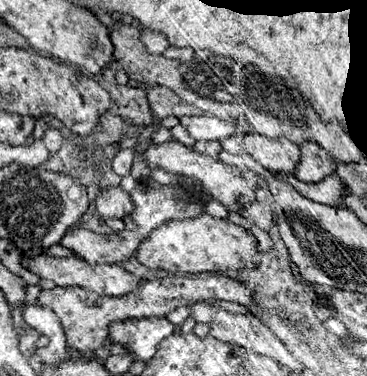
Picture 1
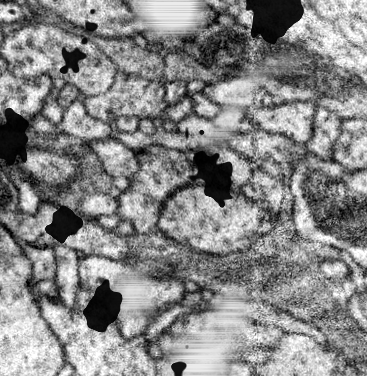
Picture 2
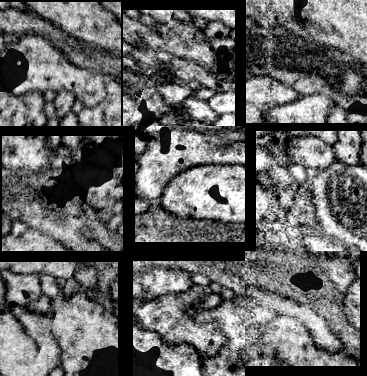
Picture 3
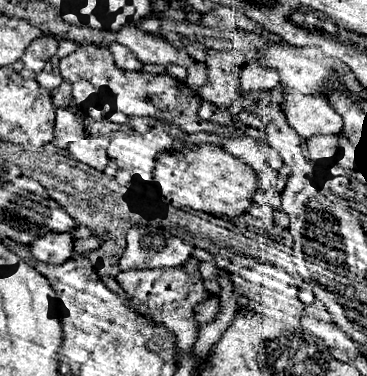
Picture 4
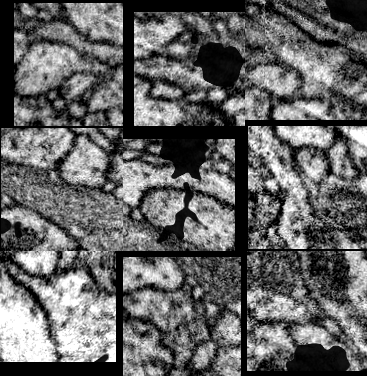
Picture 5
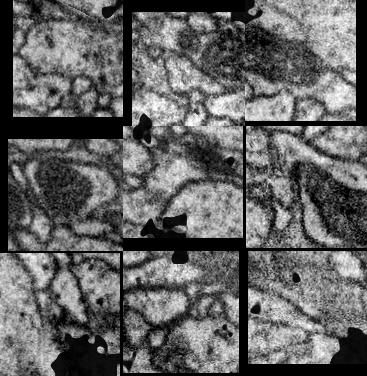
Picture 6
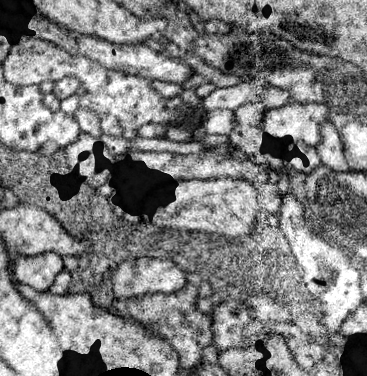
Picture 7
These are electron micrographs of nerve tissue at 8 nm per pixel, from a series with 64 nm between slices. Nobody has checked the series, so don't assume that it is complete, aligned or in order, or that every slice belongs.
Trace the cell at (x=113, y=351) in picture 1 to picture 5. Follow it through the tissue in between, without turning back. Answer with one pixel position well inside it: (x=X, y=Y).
(x=175, y=316)

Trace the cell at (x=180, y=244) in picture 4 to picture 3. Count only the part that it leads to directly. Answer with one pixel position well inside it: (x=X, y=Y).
(x=149, y=284)

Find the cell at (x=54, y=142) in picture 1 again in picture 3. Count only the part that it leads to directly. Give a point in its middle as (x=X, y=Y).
(x=64, y=102)

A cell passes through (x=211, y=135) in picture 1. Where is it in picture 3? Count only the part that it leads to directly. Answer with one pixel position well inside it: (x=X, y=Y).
(x=260, y=90)

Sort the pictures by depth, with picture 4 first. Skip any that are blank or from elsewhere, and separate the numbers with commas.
4, 5, 7, 3, 2, 6, 1

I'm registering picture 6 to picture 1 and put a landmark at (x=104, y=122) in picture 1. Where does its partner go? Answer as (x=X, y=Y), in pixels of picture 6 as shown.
(x=137, y=105)

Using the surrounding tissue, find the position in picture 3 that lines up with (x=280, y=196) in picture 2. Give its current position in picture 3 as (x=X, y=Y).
(x=296, y=190)

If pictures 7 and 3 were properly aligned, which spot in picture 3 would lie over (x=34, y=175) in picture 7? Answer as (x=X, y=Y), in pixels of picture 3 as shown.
(x=33, y=204)

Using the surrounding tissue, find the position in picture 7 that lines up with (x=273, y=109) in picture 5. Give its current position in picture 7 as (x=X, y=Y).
(x=270, y=116)

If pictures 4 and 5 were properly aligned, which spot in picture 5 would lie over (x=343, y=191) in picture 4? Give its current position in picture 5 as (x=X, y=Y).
(x=342, y=209)

